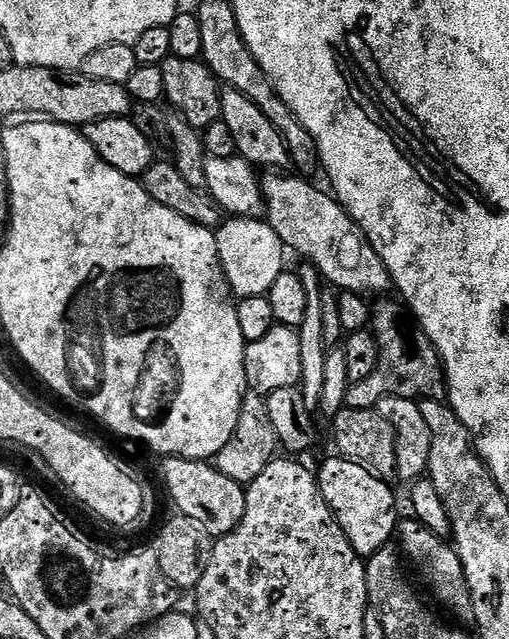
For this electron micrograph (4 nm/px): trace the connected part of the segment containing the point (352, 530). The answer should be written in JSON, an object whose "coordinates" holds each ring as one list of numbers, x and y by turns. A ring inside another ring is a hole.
{"coordinates":[[332,455,332,458,321,469,318,469,318,480,322,495,334,515,338,527,342,527,346,539,352,544,358,556,365,559,373,557,376,552,385,548,391,542,388,541,391,537,393,540,398,529,398,516,396,517,396,497,392,494,393,486,389,482,378,479,366,467,348,461,345,457,339,455]]}

